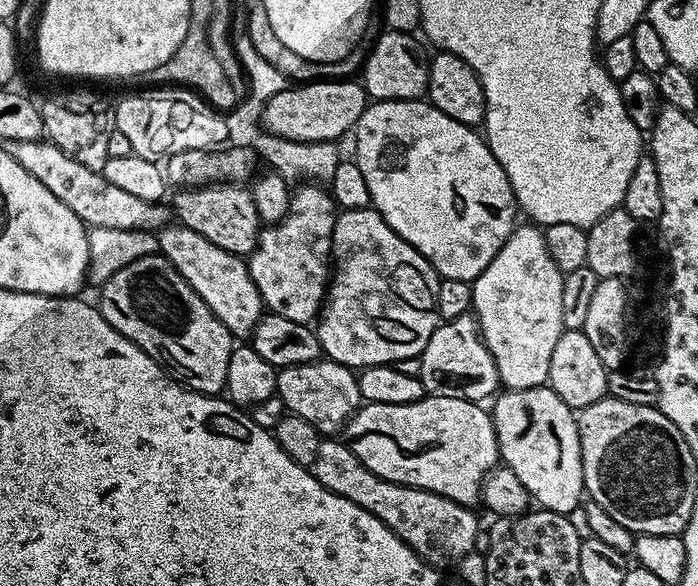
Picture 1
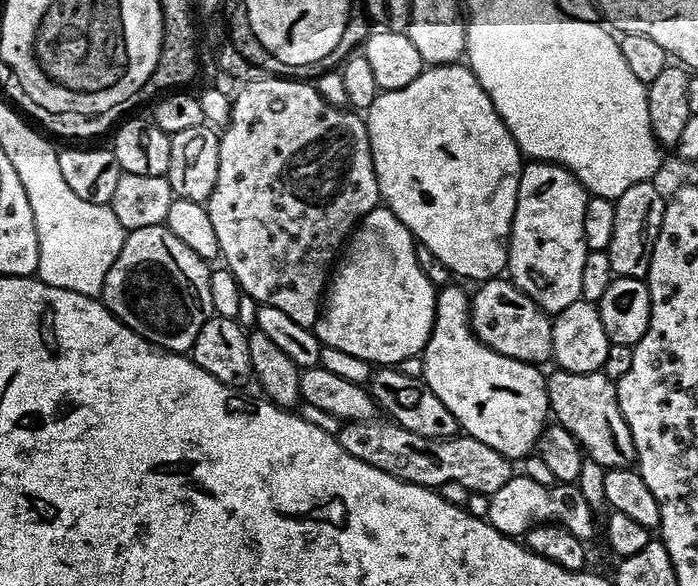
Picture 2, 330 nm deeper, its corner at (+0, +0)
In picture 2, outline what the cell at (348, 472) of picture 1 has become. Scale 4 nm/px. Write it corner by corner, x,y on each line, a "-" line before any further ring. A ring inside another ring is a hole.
387,419
350,420
341,423
335,438
346,450
362,462
423,488
439,489
446,482
458,482
468,492
492,497
514,475
513,461
508,460
498,450
490,450
486,442
467,434
449,436
447,440
431,440
422,434
414,434
400,424

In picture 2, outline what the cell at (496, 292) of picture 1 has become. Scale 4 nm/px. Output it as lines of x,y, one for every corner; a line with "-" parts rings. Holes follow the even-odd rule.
534,160
521,167
506,272
543,312
561,312
570,302
581,299
582,262
589,252
582,230
588,198
575,174
561,164

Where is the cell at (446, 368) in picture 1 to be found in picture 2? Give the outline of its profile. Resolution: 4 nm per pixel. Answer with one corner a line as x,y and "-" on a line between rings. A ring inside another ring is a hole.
508,278
483,281
470,296
470,323
476,337
490,350
506,358
544,366
552,360
553,317
543,312
526,293

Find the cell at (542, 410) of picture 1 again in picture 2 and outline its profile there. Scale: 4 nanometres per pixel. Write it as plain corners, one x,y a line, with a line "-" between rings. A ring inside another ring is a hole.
449,282
437,291
436,322
432,325
432,333
428,345
424,347
422,357
424,360
422,378
442,402
442,406
446,406
450,414
454,414
454,418
467,435
478,438
478,442
486,442
490,450
498,450
498,454
513,462
519,462
531,448
533,451
539,445
540,436
550,416
545,373
535,364
506,358
490,350
490,346
486,346
476,337
470,323
469,293
467,291
464,293
455,282

